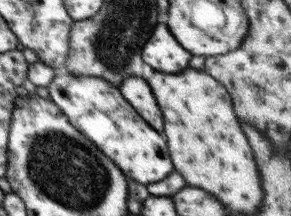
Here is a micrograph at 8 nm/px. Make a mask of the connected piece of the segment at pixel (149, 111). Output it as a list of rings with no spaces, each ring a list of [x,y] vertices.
[[[128,77],[120,84],[120,91],[124,95],[124,99],[140,113],[140,117],[144,117],[144,121],[148,121],[148,125],[152,125],[158,133],[164,131],[162,113],[160,113],[156,99],[144,79]]]

